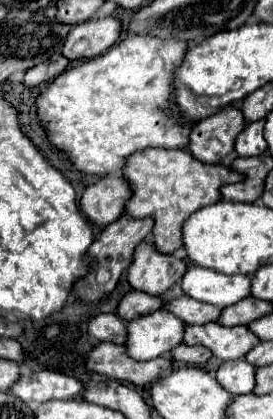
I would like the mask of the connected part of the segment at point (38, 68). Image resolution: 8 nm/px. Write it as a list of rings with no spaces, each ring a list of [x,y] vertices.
[[[53,55],[49,61],[41,63],[41,65],[35,65],[33,69],[27,69],[25,77],[23,77],[23,85],[25,87],[37,87],[39,83],[45,83],[45,81],[51,81],[55,79],[57,75],[61,75],[65,69],[67,69],[69,61],[63,57],[63,55]]]

